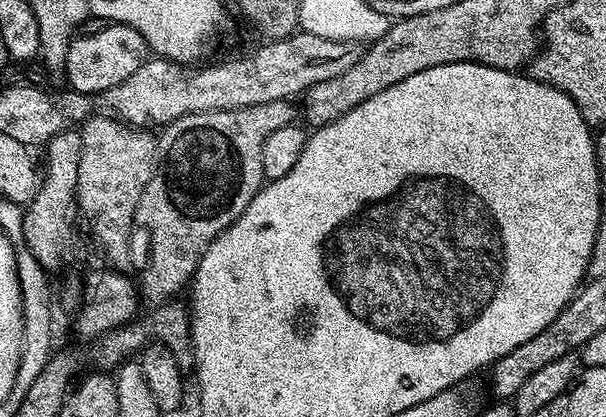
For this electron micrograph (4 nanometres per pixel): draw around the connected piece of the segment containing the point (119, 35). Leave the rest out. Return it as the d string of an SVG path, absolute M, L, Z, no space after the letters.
M104 26L99 32L79 34L72 39L65 53L65 77L75 92L104 92L129 78L143 64L149 49L143 35L132 28Z

